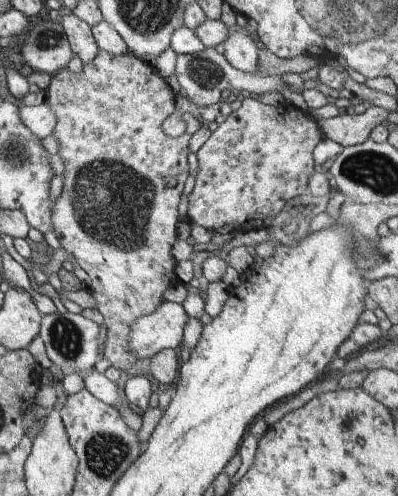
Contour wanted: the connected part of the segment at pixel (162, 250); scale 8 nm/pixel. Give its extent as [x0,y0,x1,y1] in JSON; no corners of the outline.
[44,50,203,372]

